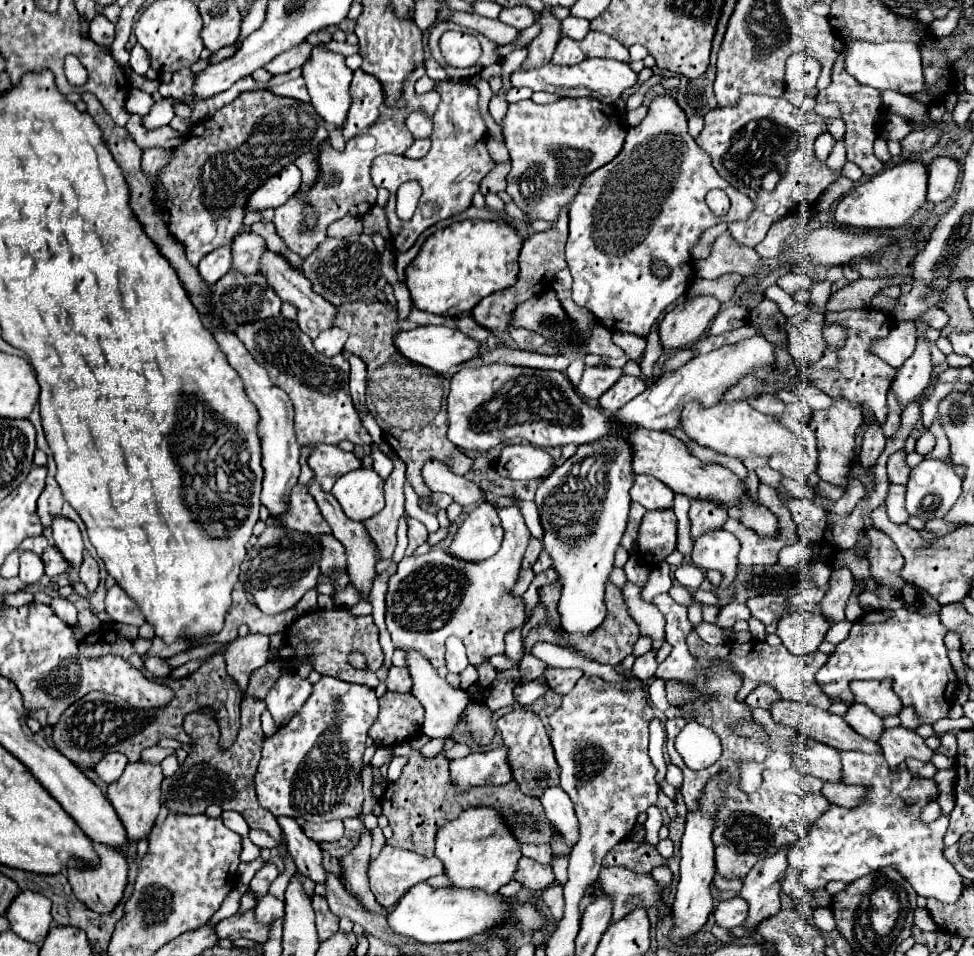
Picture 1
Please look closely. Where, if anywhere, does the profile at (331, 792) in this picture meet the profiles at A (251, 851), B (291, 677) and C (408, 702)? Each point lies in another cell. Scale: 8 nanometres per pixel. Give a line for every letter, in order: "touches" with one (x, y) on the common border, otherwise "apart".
A: apart
B: touches (299, 709)
C: touches (376, 717)

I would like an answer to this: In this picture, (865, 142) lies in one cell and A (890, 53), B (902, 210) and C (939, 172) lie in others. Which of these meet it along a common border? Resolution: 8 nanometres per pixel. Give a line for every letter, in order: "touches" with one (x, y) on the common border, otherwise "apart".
A: touches (855, 77)
B: touches (880, 172)
C: apart

